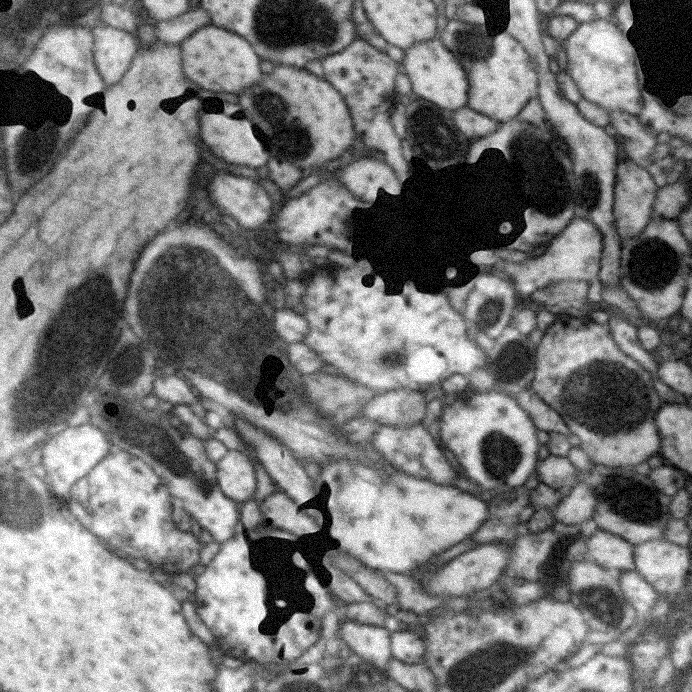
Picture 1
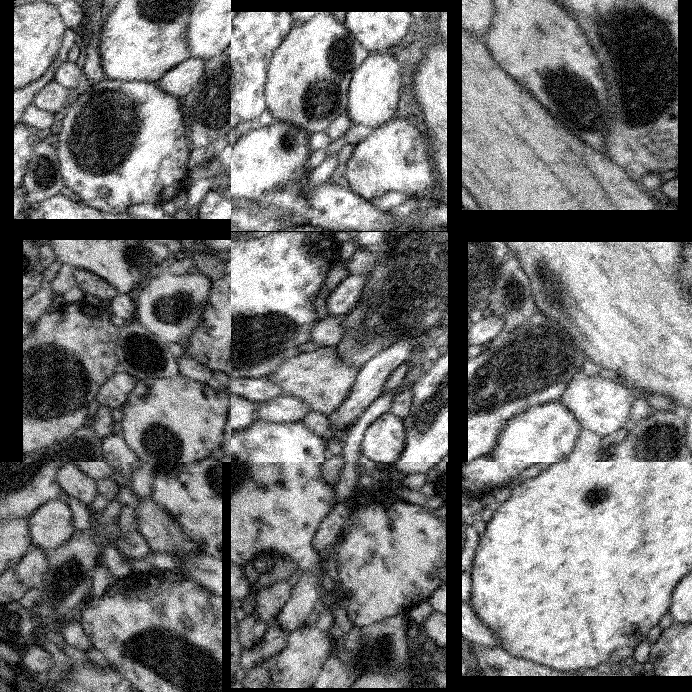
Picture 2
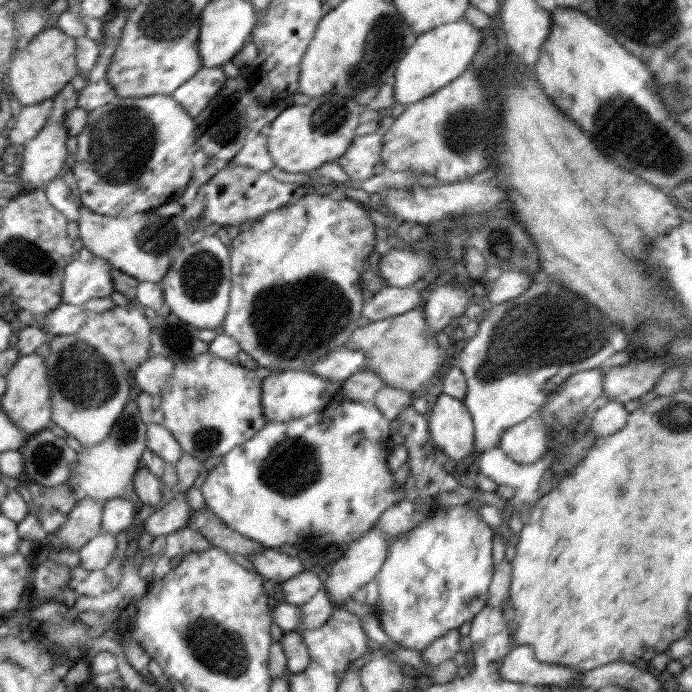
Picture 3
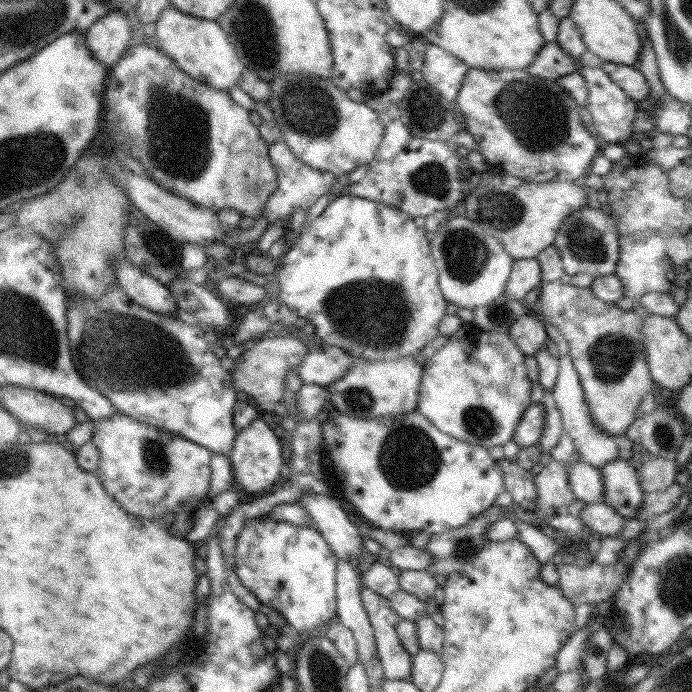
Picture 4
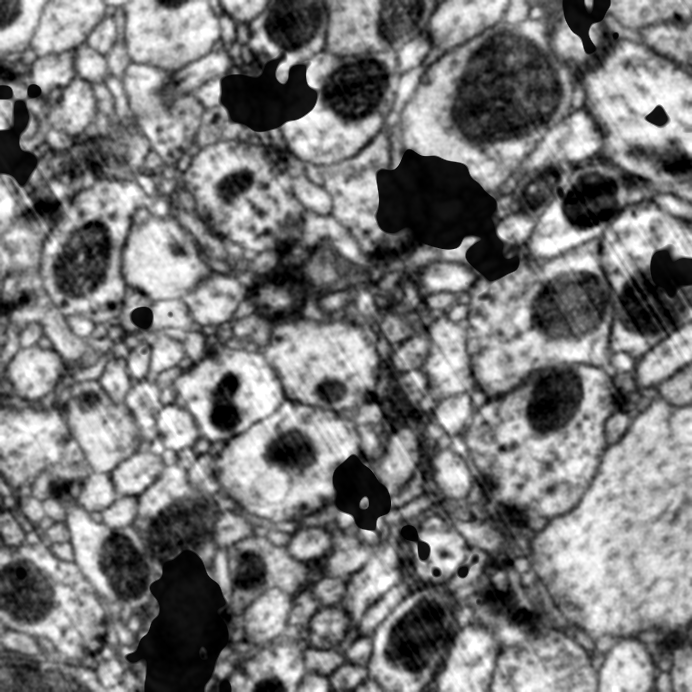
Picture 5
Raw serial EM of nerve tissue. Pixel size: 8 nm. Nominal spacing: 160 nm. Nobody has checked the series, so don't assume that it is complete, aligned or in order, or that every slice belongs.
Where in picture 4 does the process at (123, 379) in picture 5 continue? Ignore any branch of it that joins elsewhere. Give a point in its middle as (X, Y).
(595, 449)

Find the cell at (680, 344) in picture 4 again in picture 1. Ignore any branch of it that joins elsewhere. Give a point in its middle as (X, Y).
(686, 441)

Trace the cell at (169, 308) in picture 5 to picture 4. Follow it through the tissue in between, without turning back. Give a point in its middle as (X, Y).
(524, 274)

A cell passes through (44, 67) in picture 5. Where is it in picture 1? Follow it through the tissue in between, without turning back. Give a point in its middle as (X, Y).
(634, 143)

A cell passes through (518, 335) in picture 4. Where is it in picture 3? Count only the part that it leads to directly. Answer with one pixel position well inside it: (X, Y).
(149, 378)

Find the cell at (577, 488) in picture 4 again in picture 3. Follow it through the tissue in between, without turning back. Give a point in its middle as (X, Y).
(117, 516)

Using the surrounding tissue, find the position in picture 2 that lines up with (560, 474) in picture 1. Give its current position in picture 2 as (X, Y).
(101, 461)

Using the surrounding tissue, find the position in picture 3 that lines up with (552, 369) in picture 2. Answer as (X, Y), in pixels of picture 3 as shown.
(572, 349)

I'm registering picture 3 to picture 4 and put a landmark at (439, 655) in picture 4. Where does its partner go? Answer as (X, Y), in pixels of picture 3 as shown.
(270, 663)

